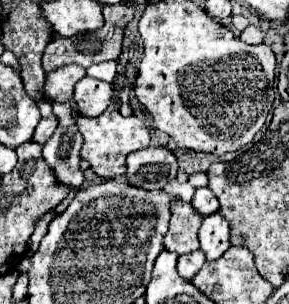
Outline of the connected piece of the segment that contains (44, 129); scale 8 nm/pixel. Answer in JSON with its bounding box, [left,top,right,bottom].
[34,98,58,144]

